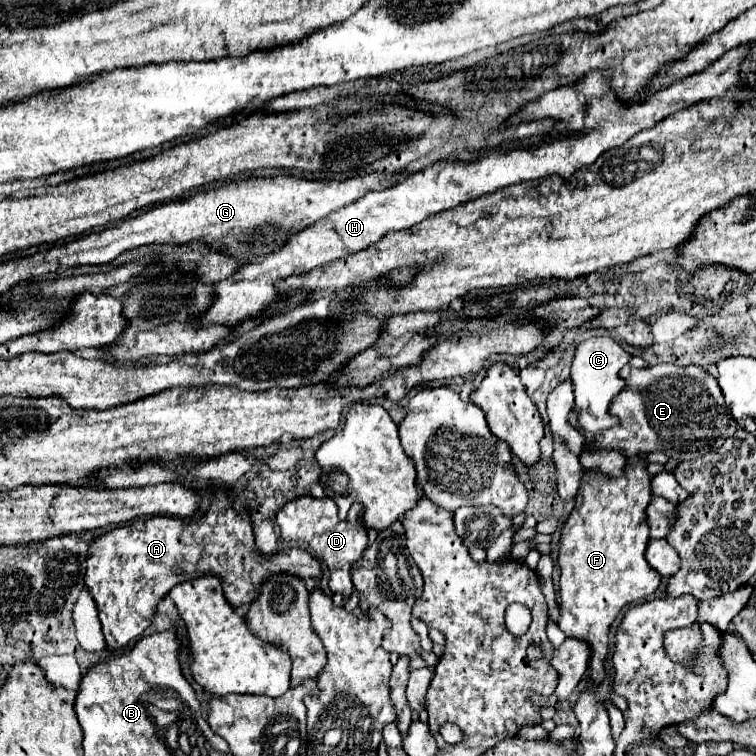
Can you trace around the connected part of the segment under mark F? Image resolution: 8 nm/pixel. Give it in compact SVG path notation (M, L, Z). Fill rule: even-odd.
M644 457L640 459L628 459L624 467L622 477L610 477L604 475L598 469L588 469L582 477L580 491L576 495L576 505L572 513L566 519L566 525L560 531L560 555L558 563L562 569L560 575L560 595L562 595L562 607L560 607L560 621L558 627L568 637L580 637L590 643L592 659L590 659L590 677L598 683L604 677L602 659L608 653L610 645L610 625L614 623L616 615L630 603L646 599L646 595L654 595L654 591L660 585L660 575L648 565L644 553L650 539L650 529L646 521L646 507L652 501L652 489L650 489L650 475L646 471L648 461Z

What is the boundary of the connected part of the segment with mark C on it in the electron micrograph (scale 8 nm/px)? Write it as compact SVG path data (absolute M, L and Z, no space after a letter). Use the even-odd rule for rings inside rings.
M590 337L582 343L578 343L570 367L570 379L574 385L576 403L578 409L578 423L584 431L598 433L602 429L618 425L618 419L608 413L608 407L612 399L622 391L624 381L618 377L618 371L630 361L630 353L616 343L612 337Z

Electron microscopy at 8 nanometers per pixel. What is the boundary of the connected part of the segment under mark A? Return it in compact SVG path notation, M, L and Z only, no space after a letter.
M230 489L214 491L216 495L208 511L190 523L176 517L150 517L112 529L90 545L84 581L98 605L106 643L124 643L124 647L150 627L150 617L160 599L182 581L178 563L208 563L208 573L220 577L224 595L232 607L250 605L260 585L274 573L290 571L300 579L322 577L320 561L302 547L272 555L260 553L254 543L250 509L236 511Z

